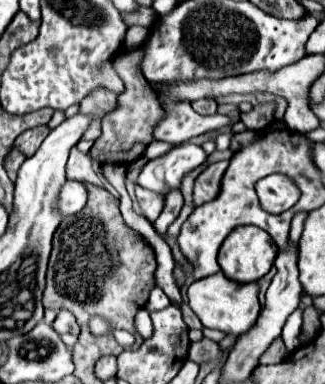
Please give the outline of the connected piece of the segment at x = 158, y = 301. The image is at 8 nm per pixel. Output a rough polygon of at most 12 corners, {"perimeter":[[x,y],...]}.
{"perimeter":[[153,288],[147,310],[167,308],[171,302],[161,288]]}

